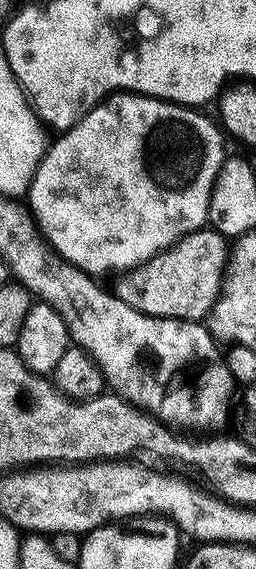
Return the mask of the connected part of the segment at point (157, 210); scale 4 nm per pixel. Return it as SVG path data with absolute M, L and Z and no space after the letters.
M112 93L107 100L102 101L100 105L95 106L91 109L83 118L73 126L72 129L66 130L55 142L48 144L46 146L43 162L37 167L35 172L35 177L31 180L31 188L29 190L29 210L33 218L34 224L37 226L38 232L41 234L43 240L69 265L75 265L76 268L81 270L83 273L89 273L92 275L100 275L99 273L116 273L116 275L122 274L124 271L130 271L135 269L139 265L143 265L150 259L150 257L156 257L158 253L163 252L163 250L168 249L169 246L174 245L176 241L181 240L183 237L187 236L189 233L195 232L197 229L202 229L208 224L207 220L207 208L209 207L209 199L211 198L211 192L213 191L213 183L217 179L220 167L223 166L225 160L225 152L223 153L223 141L225 142L225 133L222 128L214 120L210 121L209 118L203 114L195 107L188 107L185 105L176 105L174 101L163 101L160 97L145 97L142 93Z

